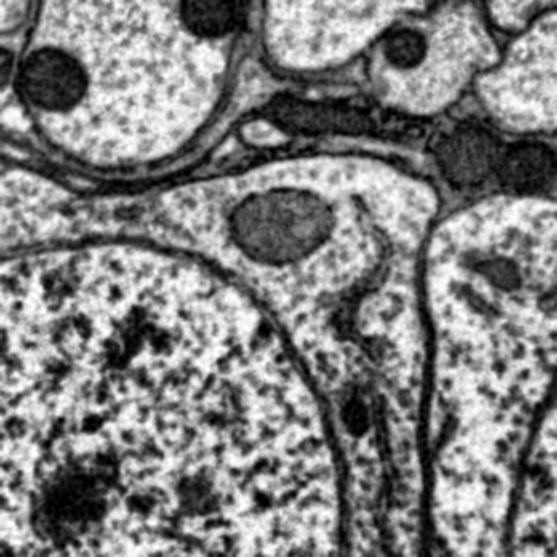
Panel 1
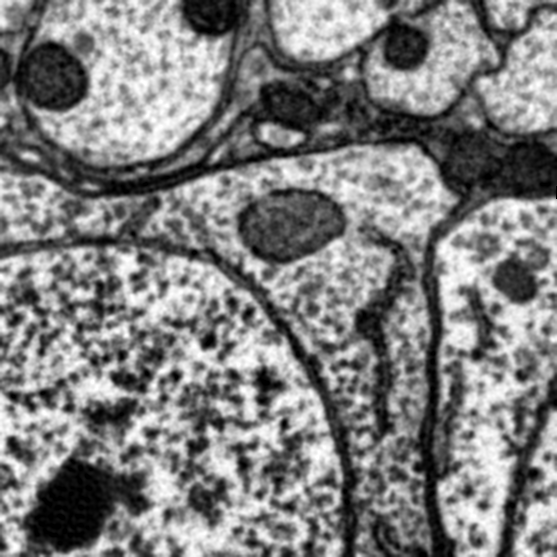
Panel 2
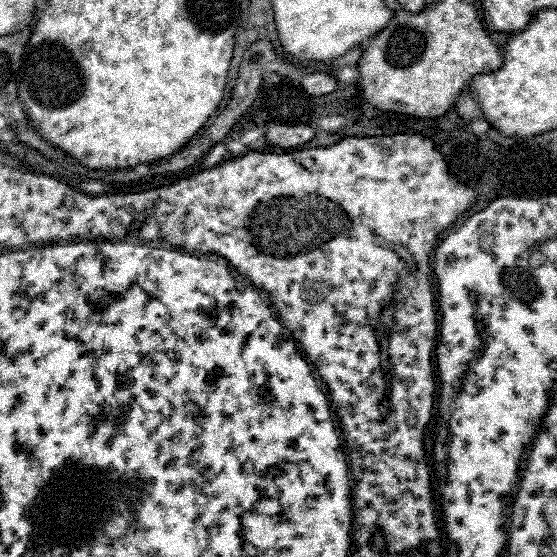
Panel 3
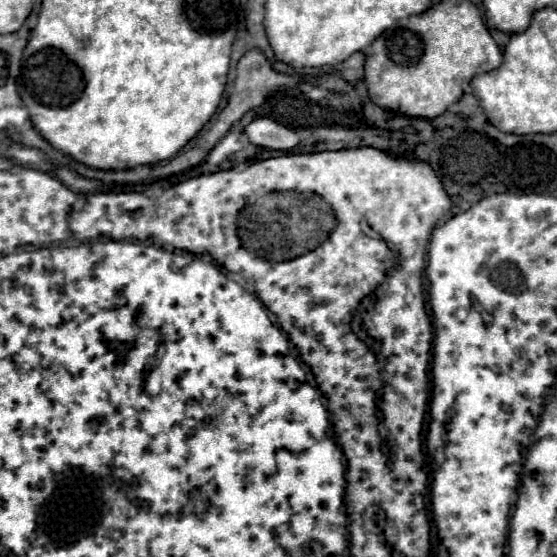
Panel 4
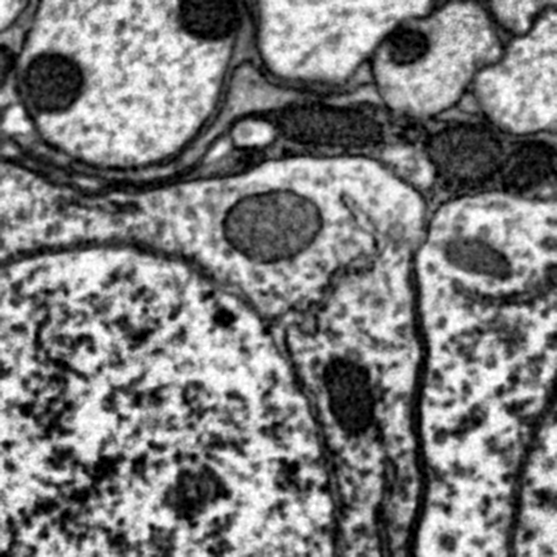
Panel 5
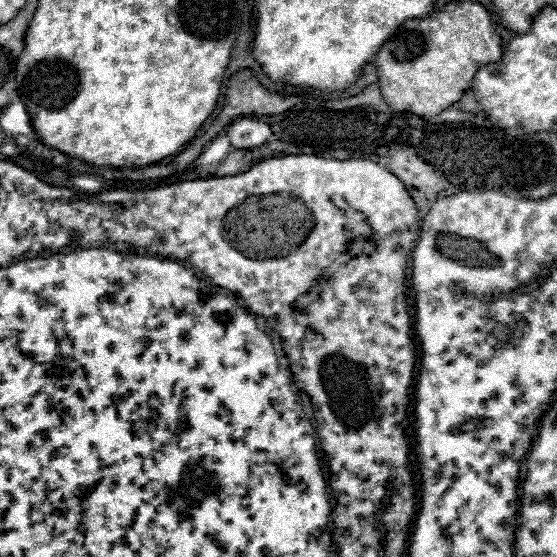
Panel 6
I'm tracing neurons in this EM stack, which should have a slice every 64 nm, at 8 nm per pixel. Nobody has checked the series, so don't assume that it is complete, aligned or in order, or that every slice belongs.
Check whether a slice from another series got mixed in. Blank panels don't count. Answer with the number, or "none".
none

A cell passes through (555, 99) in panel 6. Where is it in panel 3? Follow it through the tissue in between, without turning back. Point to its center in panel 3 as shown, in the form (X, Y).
(530, 95)

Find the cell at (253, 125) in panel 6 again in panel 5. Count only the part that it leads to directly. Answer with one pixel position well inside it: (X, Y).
(250, 132)

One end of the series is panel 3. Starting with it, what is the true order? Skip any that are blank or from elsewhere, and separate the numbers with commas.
3, 2, 4, 1, 5, 6

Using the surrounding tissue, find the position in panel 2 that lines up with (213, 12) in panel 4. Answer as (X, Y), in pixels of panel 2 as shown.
(213, 12)

